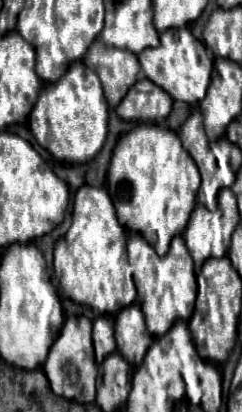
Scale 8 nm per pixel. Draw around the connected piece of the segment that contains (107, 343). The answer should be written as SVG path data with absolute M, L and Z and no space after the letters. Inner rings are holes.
M102 315L94 321L94 351L96 351L96 359L98 365L106 359L106 355L110 355L116 347L114 347L114 319L110 315Z

